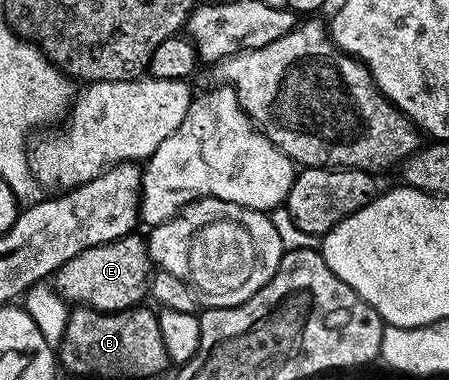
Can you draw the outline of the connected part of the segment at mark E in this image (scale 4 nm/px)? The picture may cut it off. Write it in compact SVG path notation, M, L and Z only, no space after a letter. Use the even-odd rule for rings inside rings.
M138 235L121 237L112 243L104 243L96 247L88 247L88 251L80 251L76 259L68 259L68 263L60 266L52 278L53 288L63 301L74 307L99 309L102 313L119 313L122 309L133 309L148 289L148 282L152 276L152 262L147 242Z

